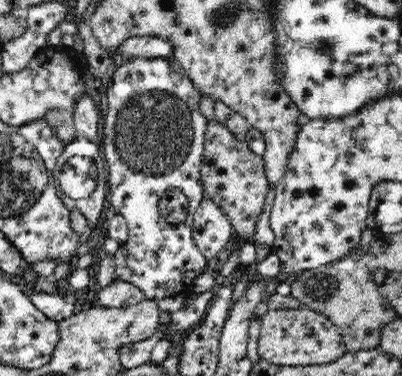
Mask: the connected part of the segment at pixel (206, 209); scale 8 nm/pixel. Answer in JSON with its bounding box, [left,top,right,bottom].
[190,197,232,261]

